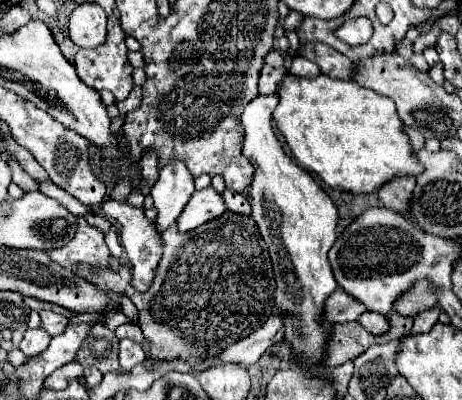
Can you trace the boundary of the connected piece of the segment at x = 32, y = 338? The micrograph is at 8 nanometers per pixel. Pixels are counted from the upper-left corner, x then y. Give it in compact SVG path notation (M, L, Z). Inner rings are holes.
M41 327L39 329L27 329L25 331L25 337L19 345L19 349L27 355L27 357L33 357L33 355L39 355L47 349L47 345L51 343L51 335L45 333Z

